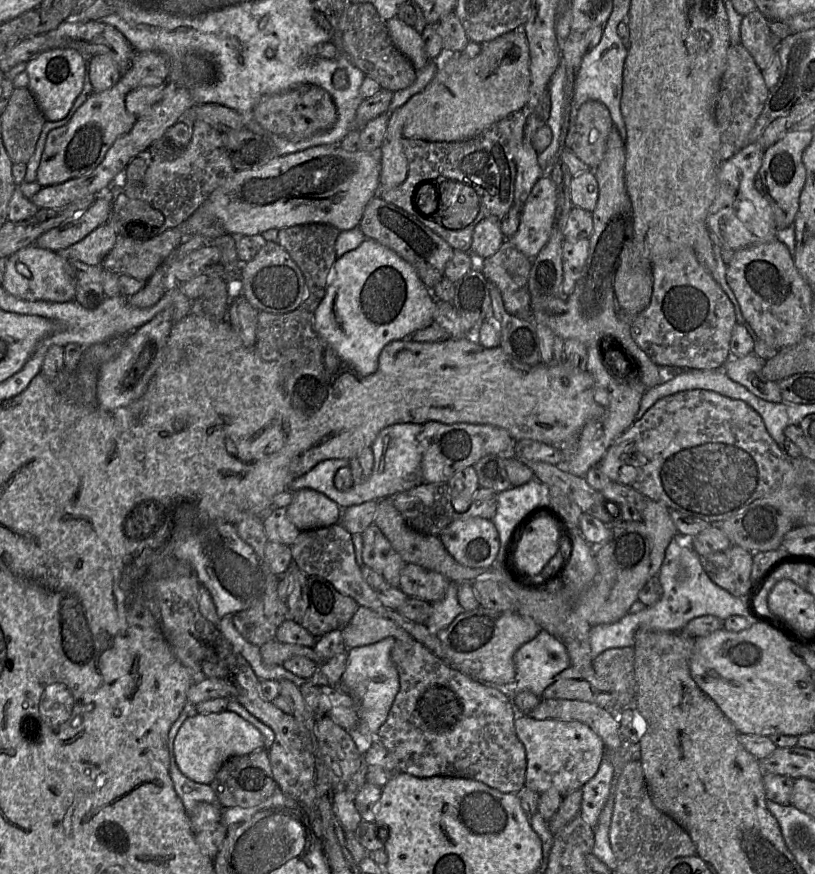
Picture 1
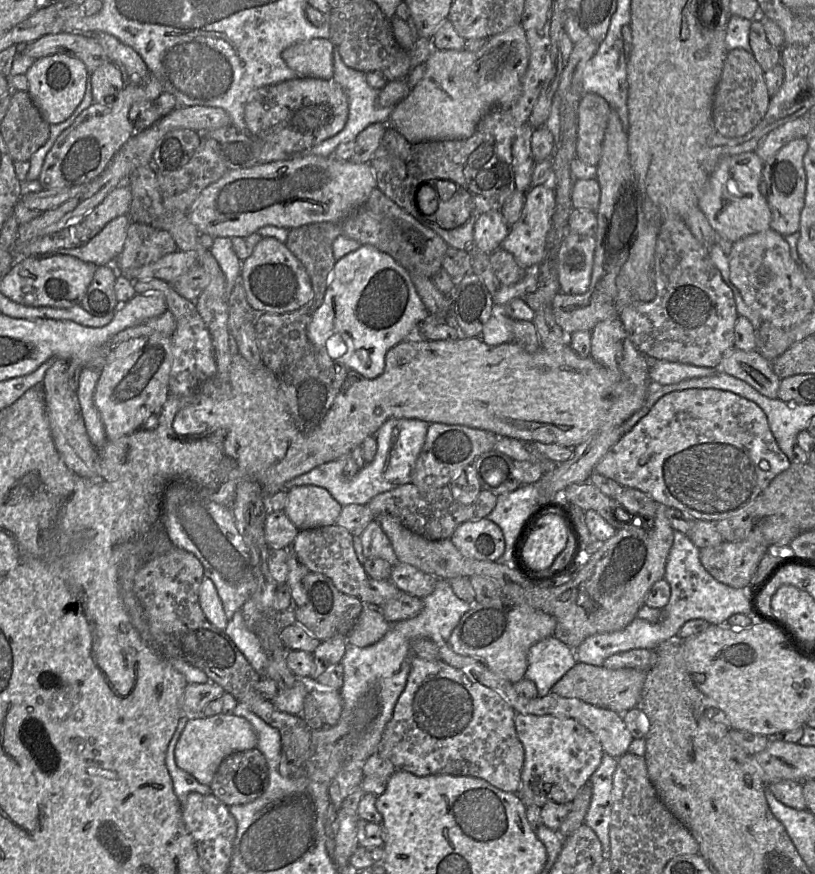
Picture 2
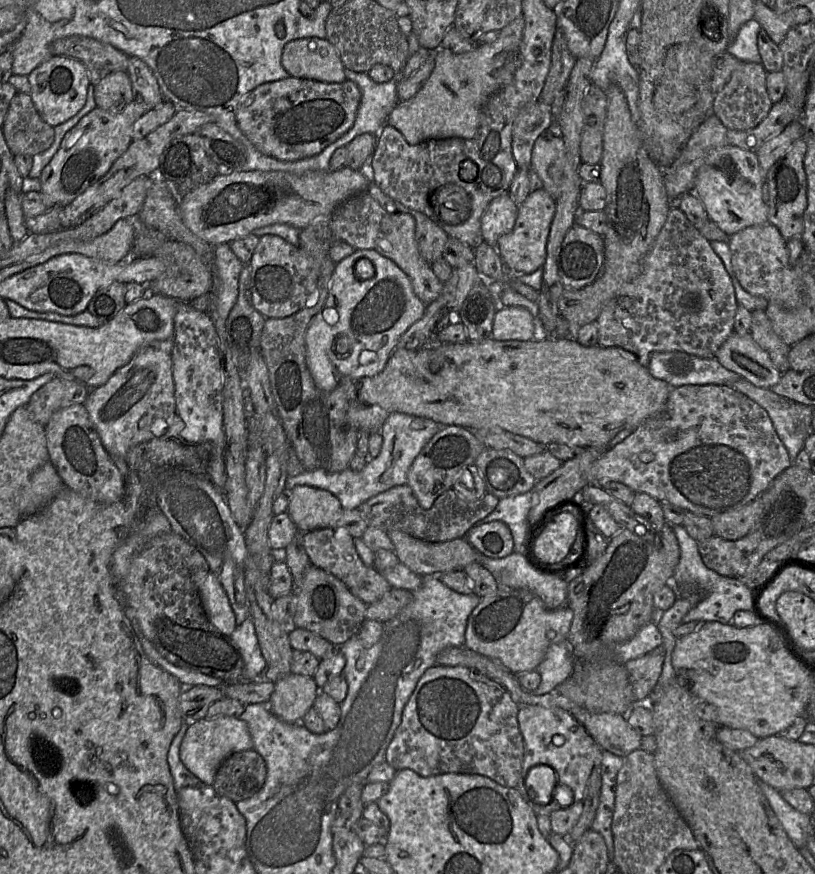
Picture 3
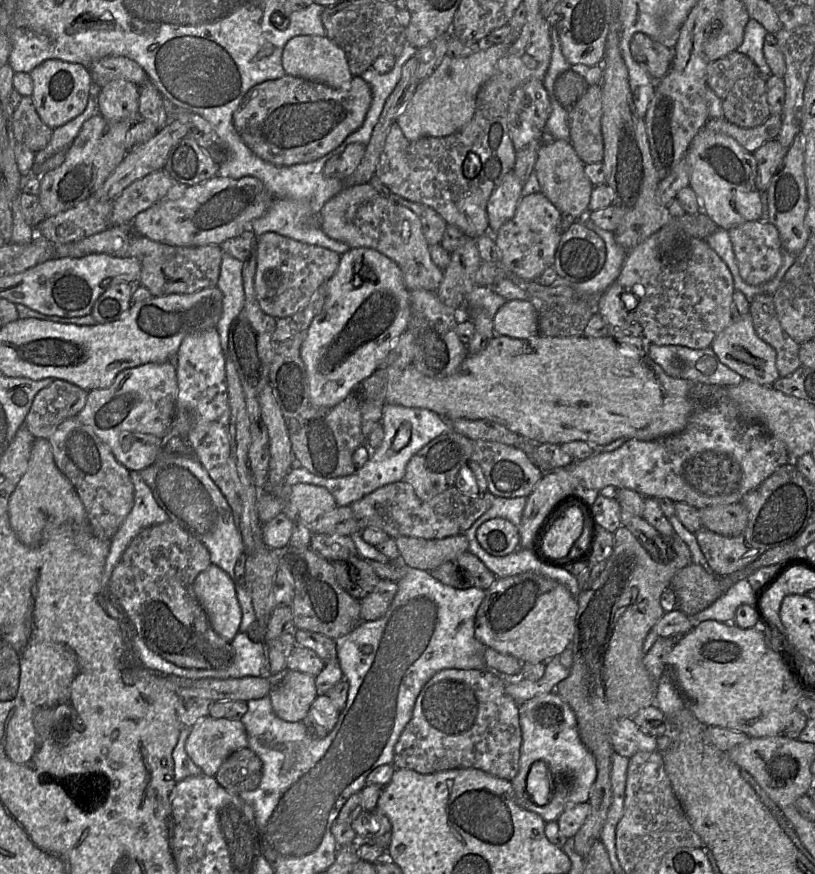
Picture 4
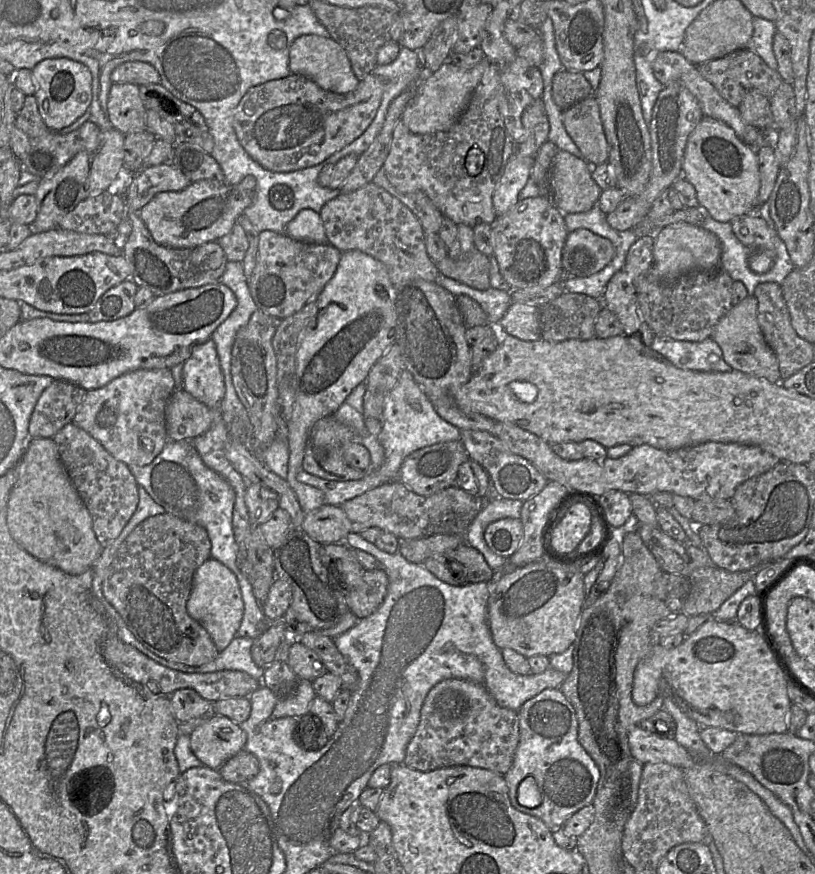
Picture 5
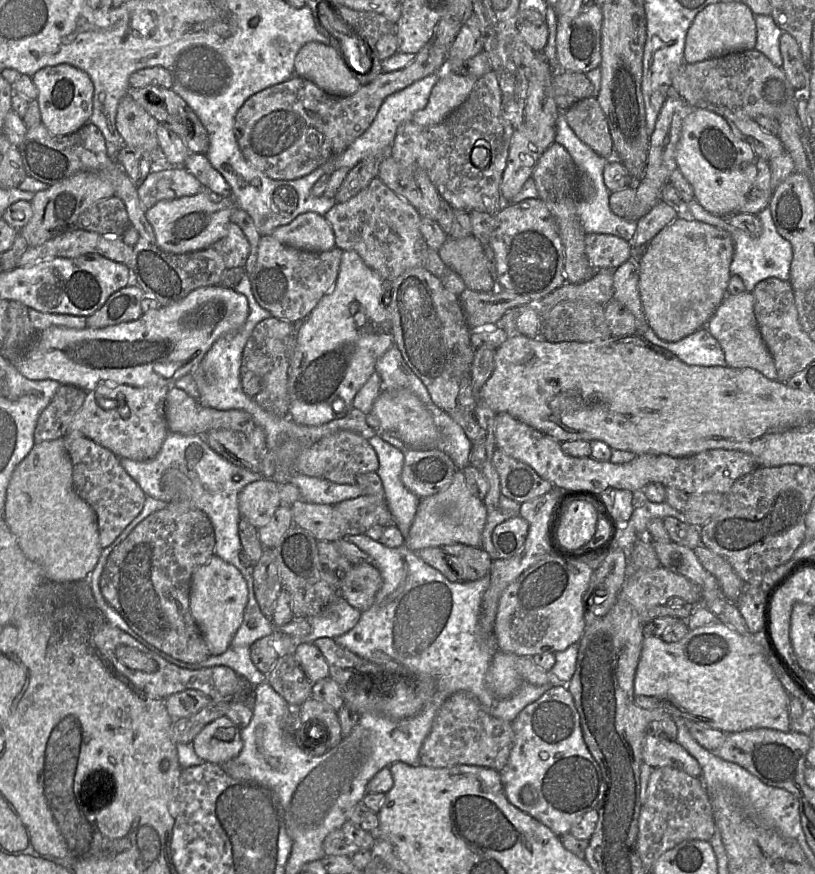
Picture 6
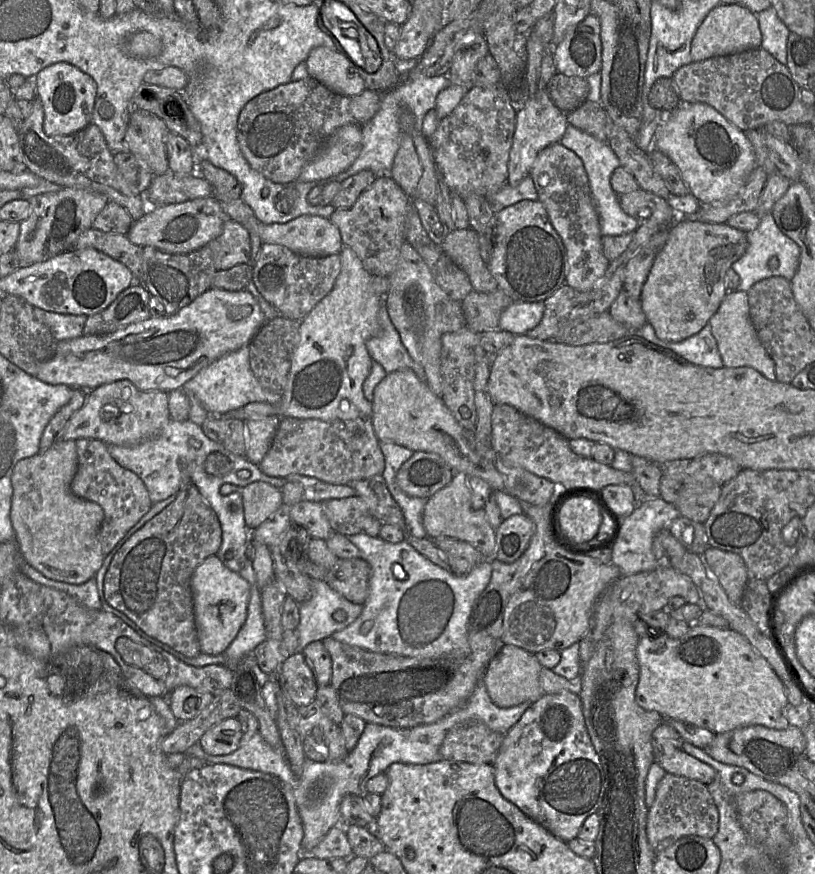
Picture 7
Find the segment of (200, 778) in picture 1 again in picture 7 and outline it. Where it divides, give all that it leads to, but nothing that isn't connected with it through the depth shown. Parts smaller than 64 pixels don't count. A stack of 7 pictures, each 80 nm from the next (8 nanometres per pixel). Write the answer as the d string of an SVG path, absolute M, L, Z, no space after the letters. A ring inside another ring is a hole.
M227 718L210 727L198 743L209 755L228 755L238 749L242 734L238 719Z

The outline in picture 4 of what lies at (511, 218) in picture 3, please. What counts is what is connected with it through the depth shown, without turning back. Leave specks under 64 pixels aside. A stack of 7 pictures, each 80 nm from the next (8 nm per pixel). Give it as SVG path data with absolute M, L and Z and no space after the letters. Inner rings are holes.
M513 171L508 172L487 202L489 232L495 234L498 229L511 219L521 199L524 184Z

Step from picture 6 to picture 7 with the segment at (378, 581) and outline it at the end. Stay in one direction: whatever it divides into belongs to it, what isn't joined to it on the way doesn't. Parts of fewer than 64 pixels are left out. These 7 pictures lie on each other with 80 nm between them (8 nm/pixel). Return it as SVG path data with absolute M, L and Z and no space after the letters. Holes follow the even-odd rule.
M362 558L339 559L324 581L350 602L364 605L370 574L371 567Z

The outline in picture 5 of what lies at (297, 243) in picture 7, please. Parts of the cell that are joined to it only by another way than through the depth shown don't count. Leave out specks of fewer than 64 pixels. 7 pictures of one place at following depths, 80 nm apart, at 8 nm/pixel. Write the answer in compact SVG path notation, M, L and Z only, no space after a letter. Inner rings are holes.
M311 209L301 210L286 227L286 235L295 240L315 244L327 243L320 213Z

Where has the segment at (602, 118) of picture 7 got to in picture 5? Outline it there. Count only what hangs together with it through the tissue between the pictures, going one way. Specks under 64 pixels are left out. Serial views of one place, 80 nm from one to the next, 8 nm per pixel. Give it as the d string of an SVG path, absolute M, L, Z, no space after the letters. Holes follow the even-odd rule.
M595 94L563 113L565 129L582 158L591 166L608 161L609 149Z

